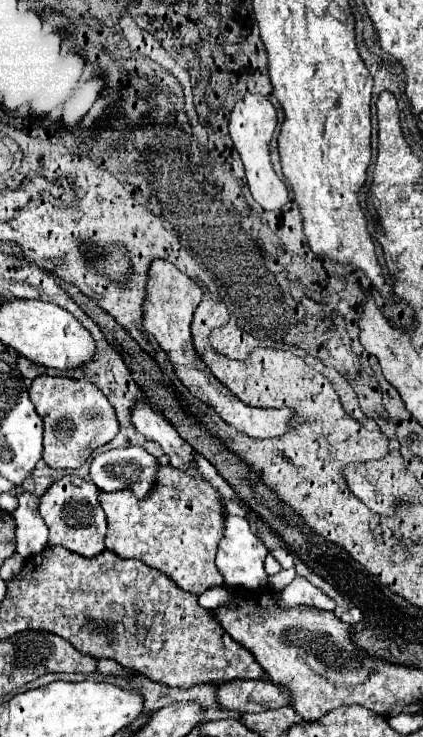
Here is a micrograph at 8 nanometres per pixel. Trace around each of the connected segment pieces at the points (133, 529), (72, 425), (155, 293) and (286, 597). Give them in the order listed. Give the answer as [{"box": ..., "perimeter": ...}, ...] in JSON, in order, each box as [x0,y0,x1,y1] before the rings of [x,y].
[{"box":[99,464,225,594],"perimeter":[[[163,464],[159,468],[159,488],[147,500],[119,490],[101,494],[99,502],[109,522],[105,546],[117,556],[137,558],[169,574],[181,588],[195,594],[223,584],[223,576],[215,568],[215,554],[223,536],[225,508],[219,492],[199,474],[175,472],[175,468]]]},{"box":[29,376,119,468],"perimeter":[[[39,376],[29,388],[29,398],[45,424],[43,460],[51,468],[81,468],[97,448],[111,442],[119,432],[109,400],[99,392],[99,388],[85,380]]]},{"box":[143,260,295,440],"perimeter":[[[153,260],[147,274],[147,296],[143,304],[143,326],[149,334],[157,338],[161,348],[169,354],[169,360],[175,368],[177,378],[191,390],[193,396],[201,398],[209,406],[213,406],[227,424],[237,428],[239,432],[245,432],[251,438],[257,440],[271,440],[283,436],[287,430],[295,424],[295,412],[293,408],[255,408],[249,404],[243,404],[237,400],[229,388],[225,388],[213,374],[207,370],[207,364],[201,360],[201,356],[195,352],[193,336],[191,336],[191,320],[197,304],[201,302],[203,290],[183,272],[179,272],[177,266],[165,260]]]},{"box":[273,576,335,610],"perimeter":[[[299,576],[283,590],[273,590],[273,594],[281,608],[297,608],[297,606],[315,606],[321,610],[335,608],[331,598],[327,598],[323,592],[319,592],[319,588],[315,588],[305,578],[299,578]]]}]

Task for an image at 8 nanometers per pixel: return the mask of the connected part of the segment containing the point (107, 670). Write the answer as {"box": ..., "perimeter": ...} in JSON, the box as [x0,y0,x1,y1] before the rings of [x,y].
{"box":[97,660,125,676],"perimeter":[[[99,660],[97,670],[99,670],[99,672],[103,672],[103,674],[123,674],[123,676],[125,676],[125,672],[123,672],[121,664],[117,664],[115,660]]]}

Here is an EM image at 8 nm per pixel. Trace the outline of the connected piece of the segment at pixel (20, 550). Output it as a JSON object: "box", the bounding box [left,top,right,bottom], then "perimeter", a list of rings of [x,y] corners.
{"box":[13,492,49,558],"perimeter":[[[23,492],[19,494],[19,508],[13,512],[17,524],[17,554],[21,554],[23,558],[41,552],[49,540],[49,528],[39,514],[39,502],[39,494]]]}

